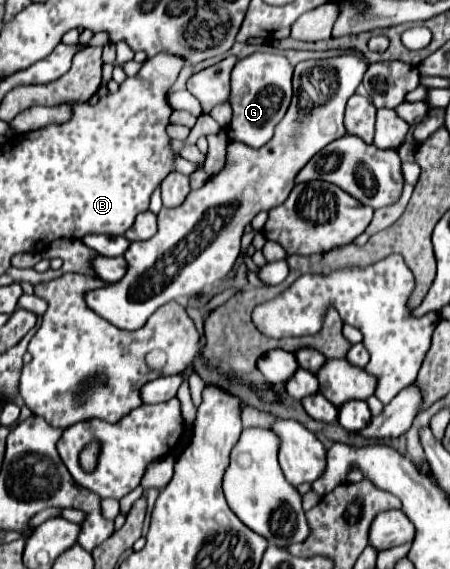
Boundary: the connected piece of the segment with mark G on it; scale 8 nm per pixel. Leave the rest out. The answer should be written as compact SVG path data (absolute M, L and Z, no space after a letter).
M253 53L241 59L231 75L229 103L233 107L233 117L227 125L227 137L231 141L239 141L255 149L263 147L273 137L275 125L283 119L283 115L289 109L293 97L291 77L293 77L293 67L283 55Z

